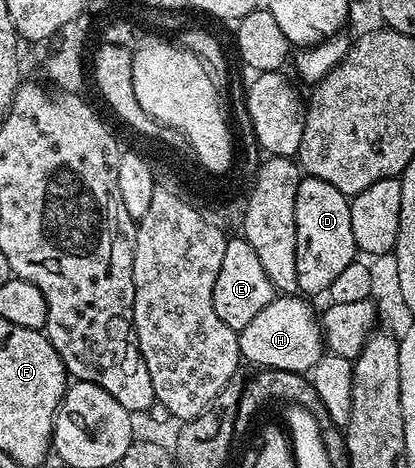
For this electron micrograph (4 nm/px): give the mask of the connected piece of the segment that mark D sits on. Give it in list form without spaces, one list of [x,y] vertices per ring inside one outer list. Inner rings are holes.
[[[304,176],[298,186],[298,198],[294,198],[294,222],[298,289],[301,293],[327,293],[334,277],[358,256],[354,229],[350,227],[349,197],[344,196],[342,190],[334,190],[330,182],[322,182],[322,178]]]

